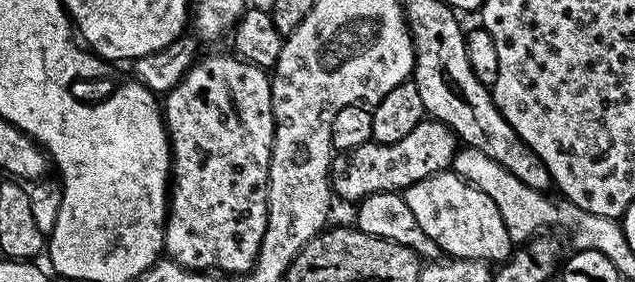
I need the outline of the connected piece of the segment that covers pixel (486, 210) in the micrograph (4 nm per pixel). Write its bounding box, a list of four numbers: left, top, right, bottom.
[403,171,515,263]

